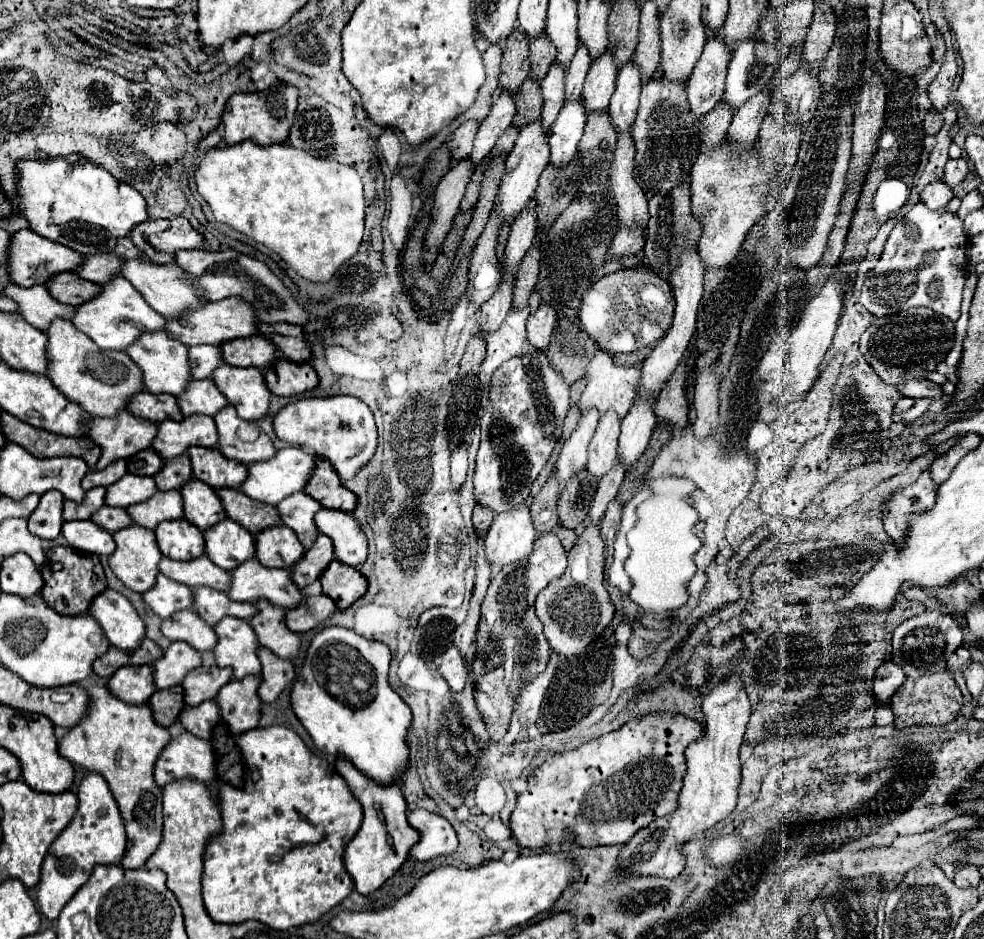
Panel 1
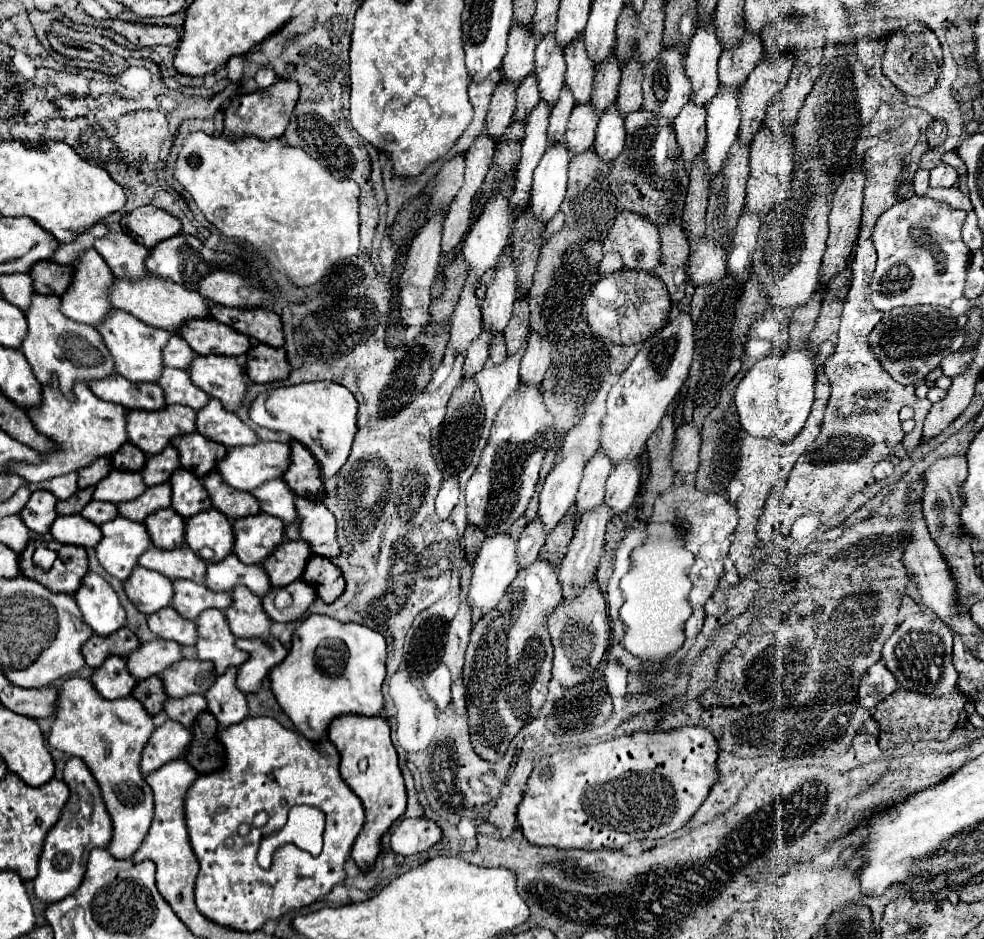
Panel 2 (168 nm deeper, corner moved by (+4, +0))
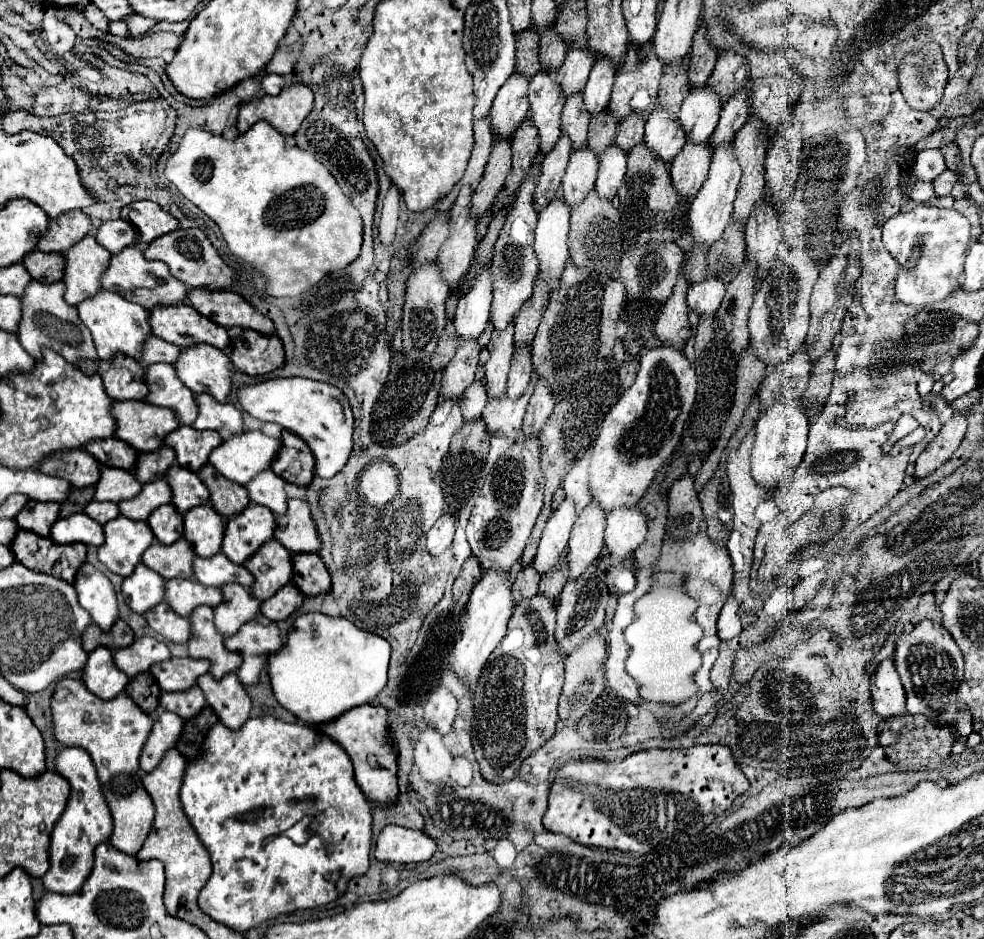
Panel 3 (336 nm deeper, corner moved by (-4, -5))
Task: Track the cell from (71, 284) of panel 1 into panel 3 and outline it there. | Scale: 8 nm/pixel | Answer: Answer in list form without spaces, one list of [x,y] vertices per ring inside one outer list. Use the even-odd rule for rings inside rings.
[[[35,249],[23,257],[23,265],[35,281],[55,283],[63,279],[63,255],[61,253],[41,253]]]

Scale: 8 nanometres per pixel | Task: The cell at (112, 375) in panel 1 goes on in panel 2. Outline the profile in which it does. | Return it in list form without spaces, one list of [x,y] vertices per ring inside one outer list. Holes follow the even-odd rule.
[[[35,294],[25,316],[29,322],[29,334],[23,340],[21,352],[25,354],[27,362],[31,364],[35,378],[39,380],[41,386],[49,386],[51,378],[57,376],[59,392],[67,400],[75,400],[73,386],[77,382],[89,384],[93,380],[103,380],[105,376],[115,374],[113,356],[109,356],[109,352],[107,352],[109,348],[105,348],[101,334],[97,330],[93,330],[91,326],[67,320],[61,314],[61,300],[57,296]]]

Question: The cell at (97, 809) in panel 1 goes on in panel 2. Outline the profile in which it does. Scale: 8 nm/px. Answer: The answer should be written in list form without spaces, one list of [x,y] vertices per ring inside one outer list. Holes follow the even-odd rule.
[[[81,758],[67,760],[63,780],[69,786],[71,796],[63,808],[59,822],[49,830],[45,838],[43,852],[39,858],[39,874],[35,878],[35,896],[45,904],[59,902],[61,898],[73,894],[83,882],[89,850],[107,848],[113,836],[113,822],[105,808],[99,784]]]

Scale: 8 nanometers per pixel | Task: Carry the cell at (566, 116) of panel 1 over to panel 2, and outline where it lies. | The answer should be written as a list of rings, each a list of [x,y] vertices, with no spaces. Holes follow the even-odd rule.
[[[549,144],[545,156],[535,168],[531,188],[531,208],[535,216],[545,222],[549,222],[555,216],[555,212],[563,202],[569,160],[571,156],[565,144]]]

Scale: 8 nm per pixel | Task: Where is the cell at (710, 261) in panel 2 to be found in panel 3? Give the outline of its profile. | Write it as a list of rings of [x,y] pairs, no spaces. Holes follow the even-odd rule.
[[[707,277],[705,281],[689,287],[687,307],[697,315],[713,315],[719,309],[723,295],[725,295],[725,283],[715,277]]]

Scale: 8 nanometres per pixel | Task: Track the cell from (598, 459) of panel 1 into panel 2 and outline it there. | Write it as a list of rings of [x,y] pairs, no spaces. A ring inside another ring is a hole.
[[[599,448],[595,452],[595,456],[587,462],[583,480],[579,484],[579,492],[577,492],[577,500],[575,500],[579,514],[595,508],[603,502],[605,482],[609,478],[611,468],[613,468],[613,464],[611,464],[609,456],[605,456],[605,452],[601,452],[601,448]]]

